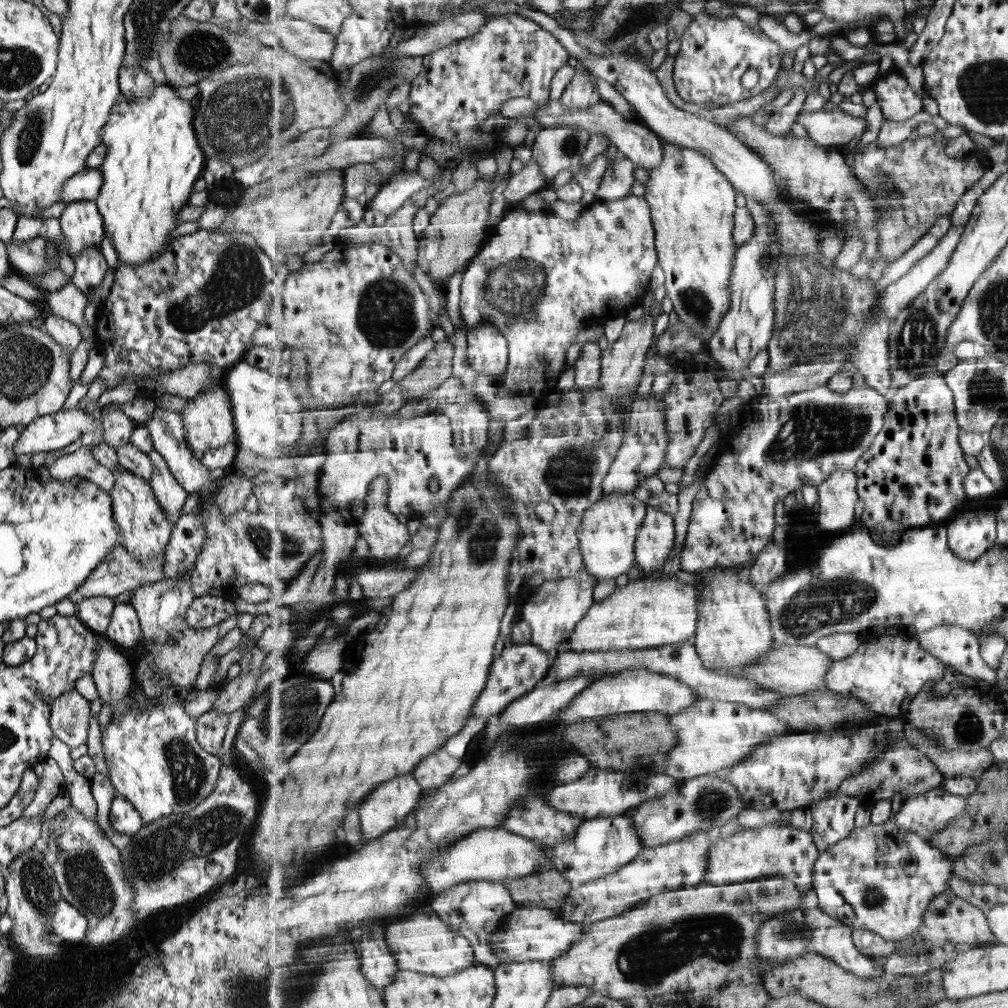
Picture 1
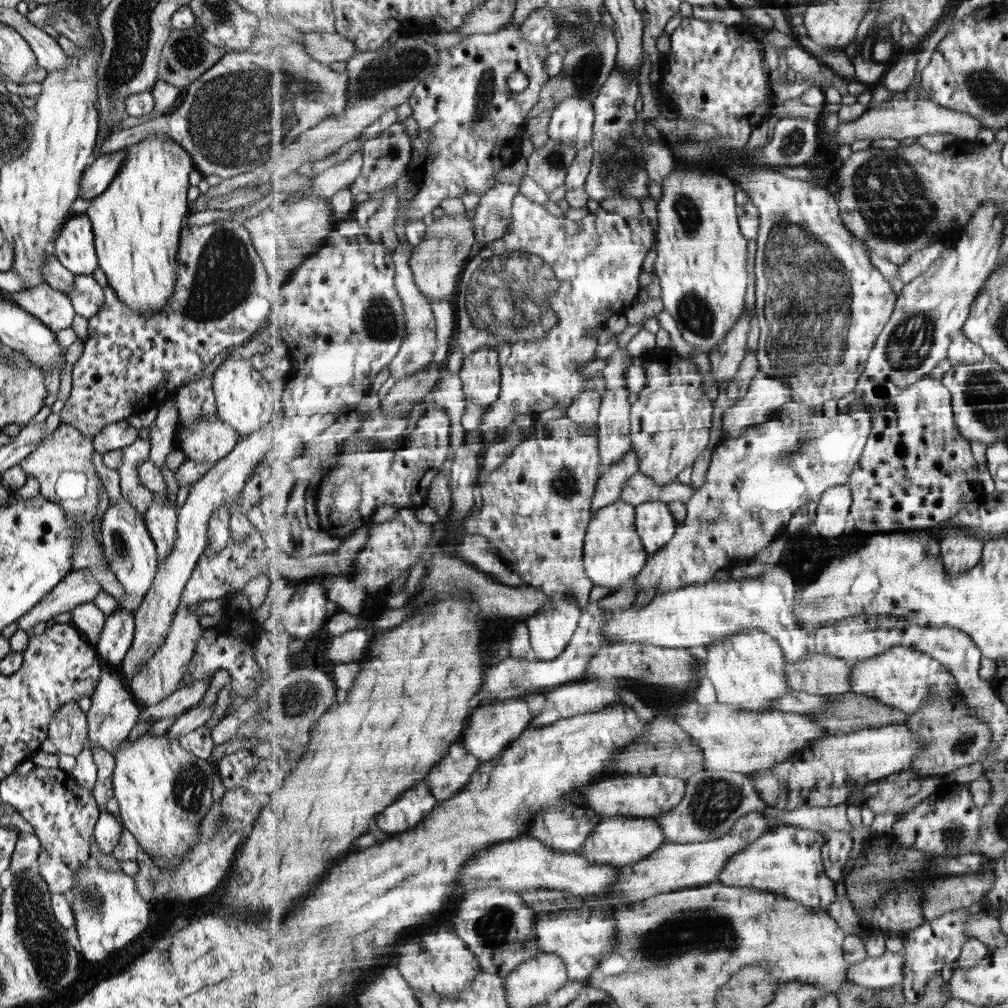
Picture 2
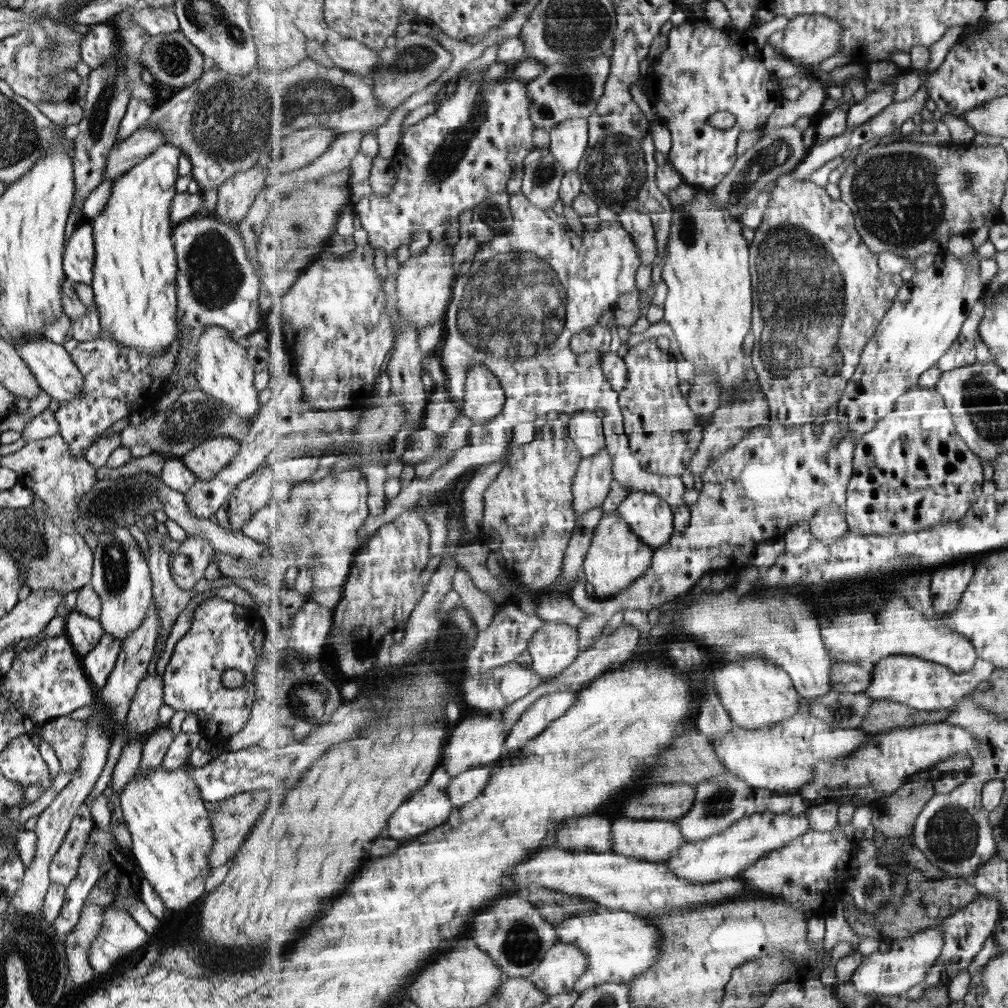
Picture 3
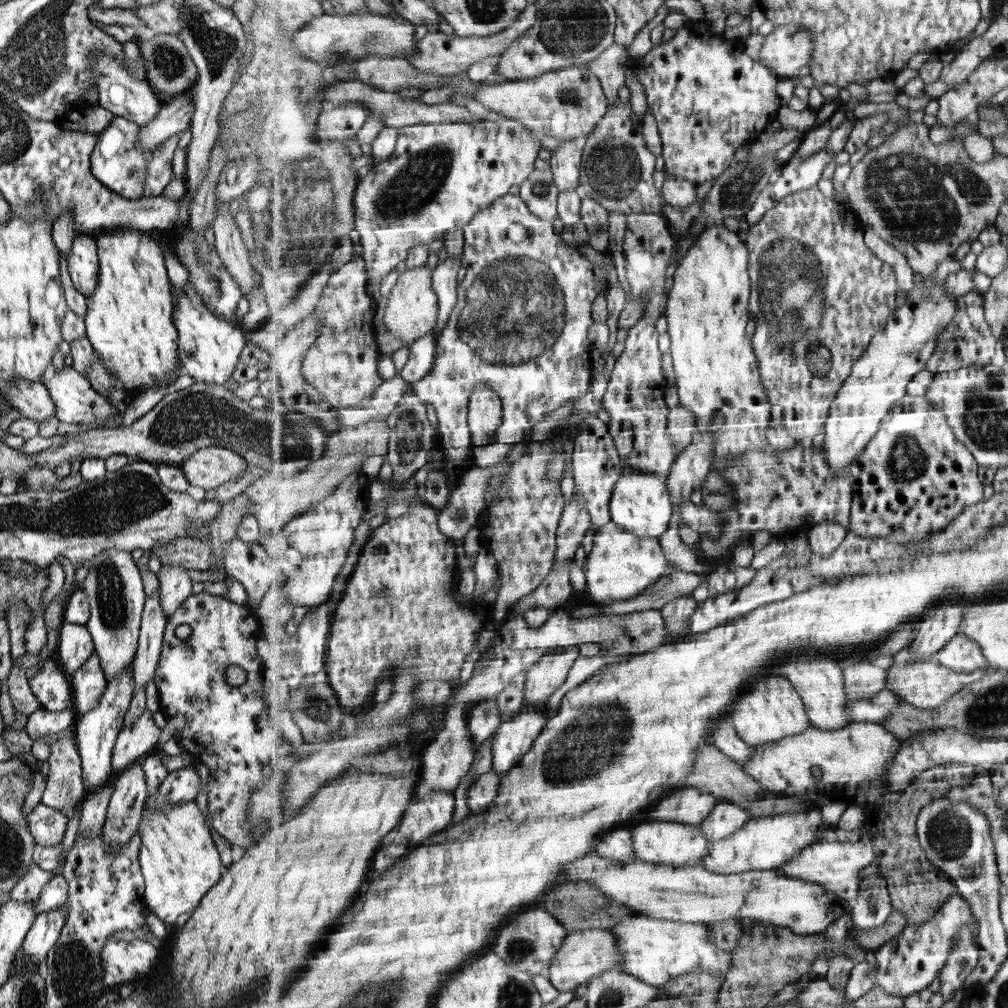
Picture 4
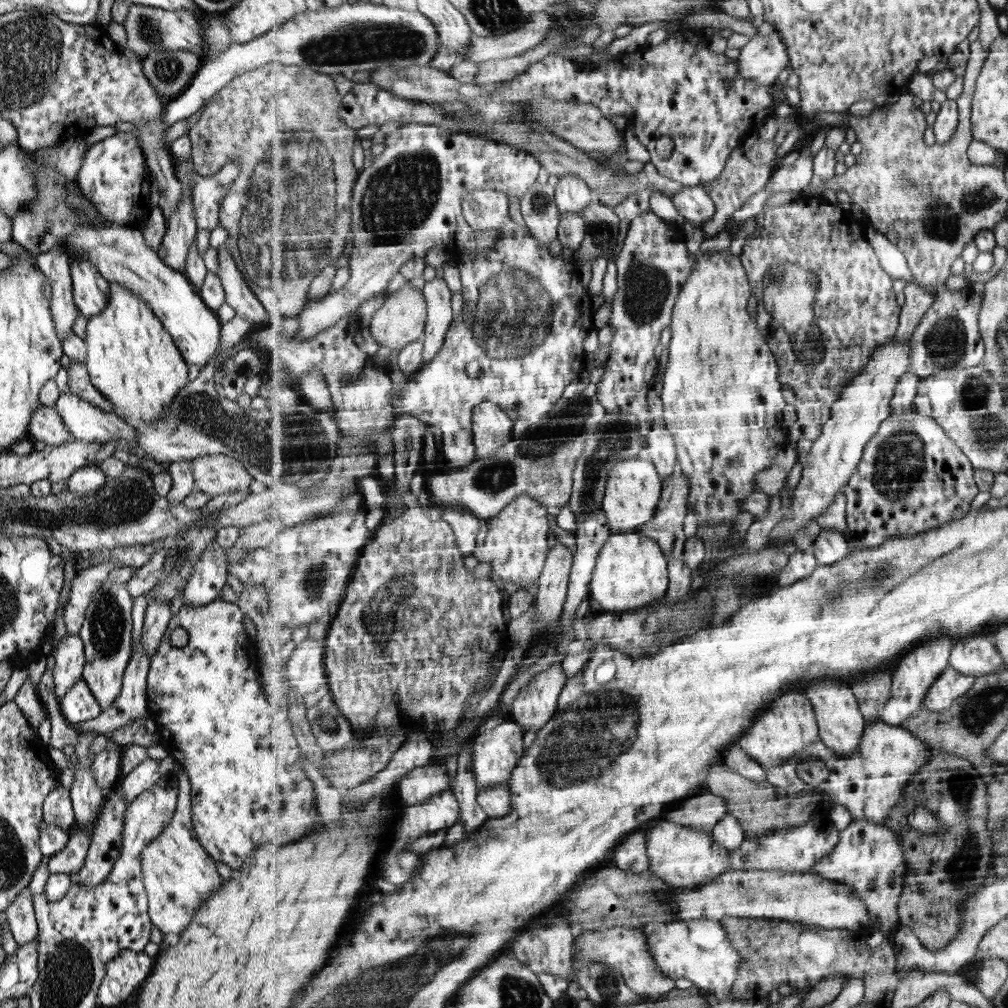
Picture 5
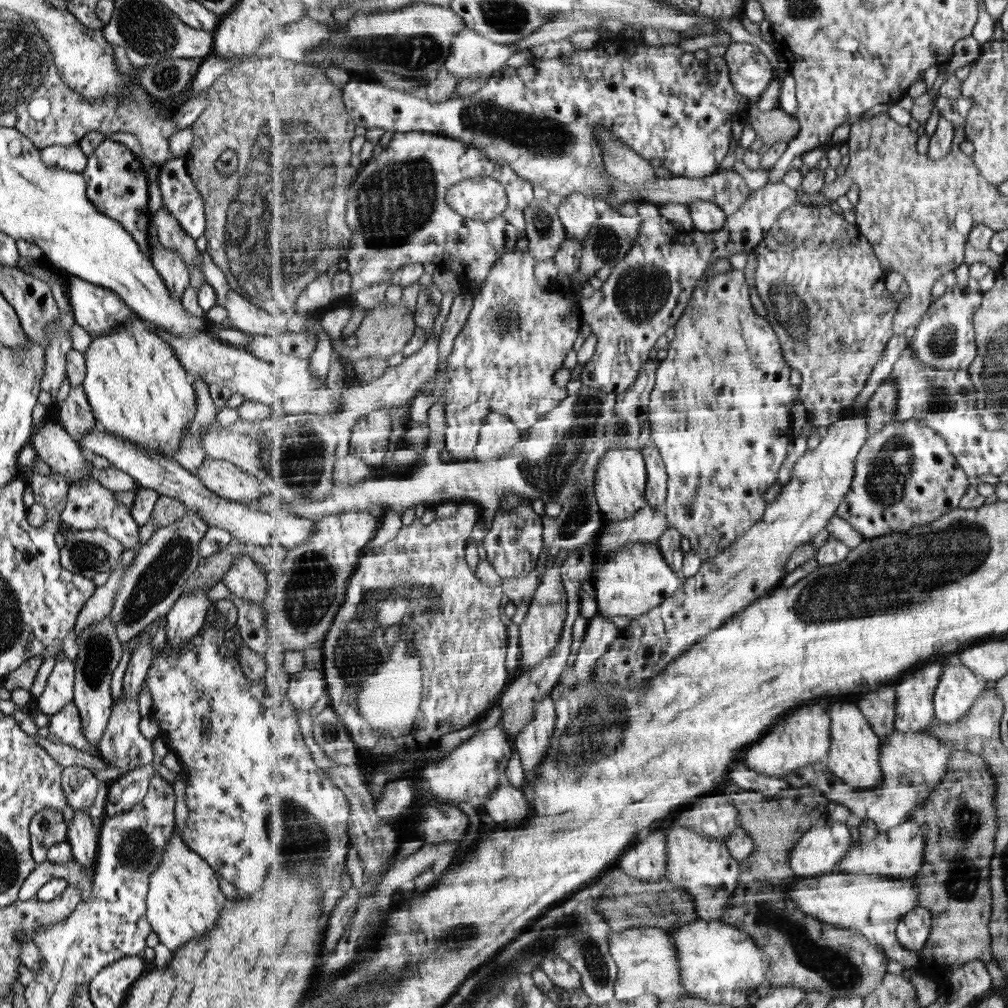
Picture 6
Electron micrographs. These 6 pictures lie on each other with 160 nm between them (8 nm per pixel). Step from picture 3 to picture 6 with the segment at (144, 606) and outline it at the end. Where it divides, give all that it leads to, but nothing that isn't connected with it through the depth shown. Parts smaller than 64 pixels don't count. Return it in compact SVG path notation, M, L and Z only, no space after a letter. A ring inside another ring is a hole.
M107 616L101 618L97 623L85 627L76 640L78 652L74 663L72 702L79 713L84 739L92 748L96 749L113 706L109 680L111 680L111 673L120 660L122 645L117 641L115 627Z

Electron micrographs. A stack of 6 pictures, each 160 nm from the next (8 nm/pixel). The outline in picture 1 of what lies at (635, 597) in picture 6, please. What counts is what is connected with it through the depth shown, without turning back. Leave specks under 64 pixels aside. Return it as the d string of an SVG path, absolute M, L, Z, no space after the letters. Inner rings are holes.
M633 492L607 494L597 501L584 516L579 538L581 540L584 566L589 574L604 581L627 574L636 558L636 542L639 529L648 511L648 504L639 500Z

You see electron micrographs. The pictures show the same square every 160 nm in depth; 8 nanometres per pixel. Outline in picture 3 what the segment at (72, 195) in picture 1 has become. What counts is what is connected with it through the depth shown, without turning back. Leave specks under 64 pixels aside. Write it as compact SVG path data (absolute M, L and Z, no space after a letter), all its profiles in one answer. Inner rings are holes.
M141 127L133 131L123 141L114 143L111 151L107 154L101 182L103 180L113 182L163 145L162 132L156 131L151 127Z

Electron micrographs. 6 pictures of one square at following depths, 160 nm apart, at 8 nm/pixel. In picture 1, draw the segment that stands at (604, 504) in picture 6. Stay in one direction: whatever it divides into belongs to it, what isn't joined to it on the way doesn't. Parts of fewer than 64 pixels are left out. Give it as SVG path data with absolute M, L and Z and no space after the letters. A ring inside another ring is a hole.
M648 505L636 542L637 564L645 571L661 571L669 552L675 548L675 538L673 515Z

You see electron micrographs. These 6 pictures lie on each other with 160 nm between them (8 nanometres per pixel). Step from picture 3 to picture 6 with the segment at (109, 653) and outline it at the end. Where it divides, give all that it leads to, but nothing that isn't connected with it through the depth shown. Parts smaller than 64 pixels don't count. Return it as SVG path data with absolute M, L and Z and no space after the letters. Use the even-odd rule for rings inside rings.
M71 702L59 712L50 715L46 724L47 734L55 744L69 744L101 760L97 750L92 748L82 735L79 713L76 708Z

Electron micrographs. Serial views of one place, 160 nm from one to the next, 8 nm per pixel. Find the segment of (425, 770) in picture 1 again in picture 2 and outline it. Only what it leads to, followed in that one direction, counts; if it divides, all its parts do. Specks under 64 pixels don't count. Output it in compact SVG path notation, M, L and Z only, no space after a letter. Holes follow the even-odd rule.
M471 755L461 762L455 762L453 758L443 758L437 763L431 773L425 779L438 801L455 798L470 782L477 768L483 764Z

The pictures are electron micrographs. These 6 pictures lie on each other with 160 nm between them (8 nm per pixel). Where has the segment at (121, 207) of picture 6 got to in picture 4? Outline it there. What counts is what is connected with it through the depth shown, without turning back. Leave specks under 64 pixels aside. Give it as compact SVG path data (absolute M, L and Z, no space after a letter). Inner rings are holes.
M113 116L109 124L97 135L96 146L91 152L87 169L92 179L127 200L135 200L142 196L145 165L151 161L151 152L143 153L135 146L138 129L134 122Z

